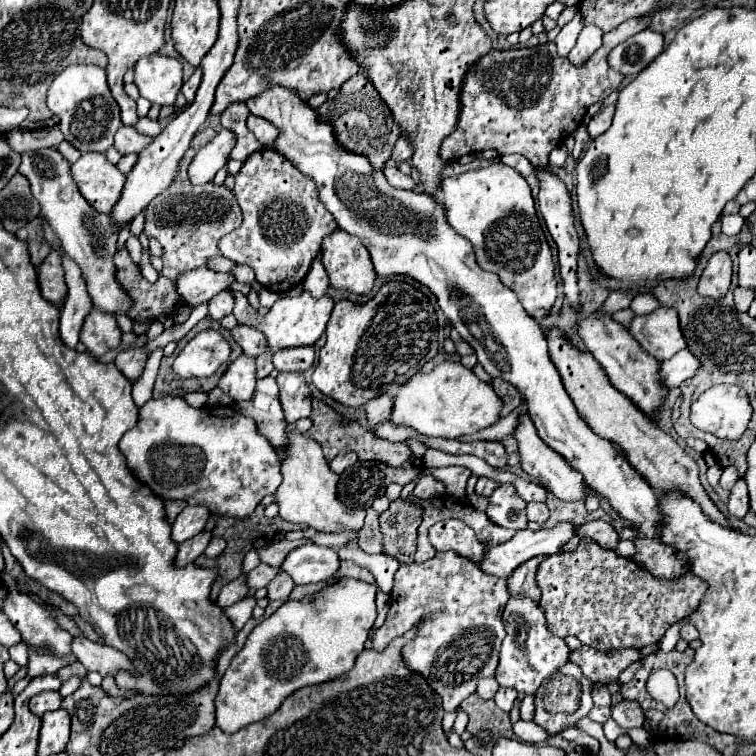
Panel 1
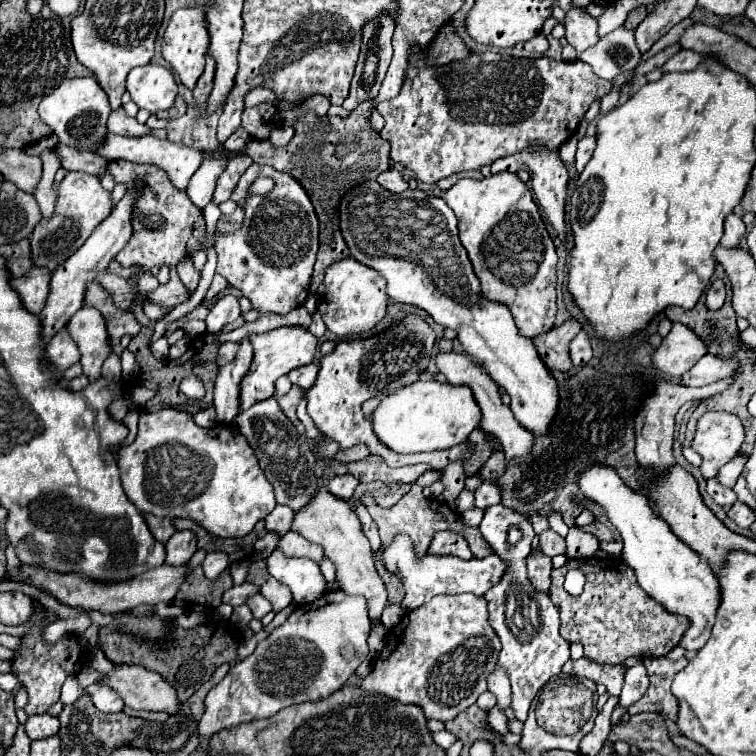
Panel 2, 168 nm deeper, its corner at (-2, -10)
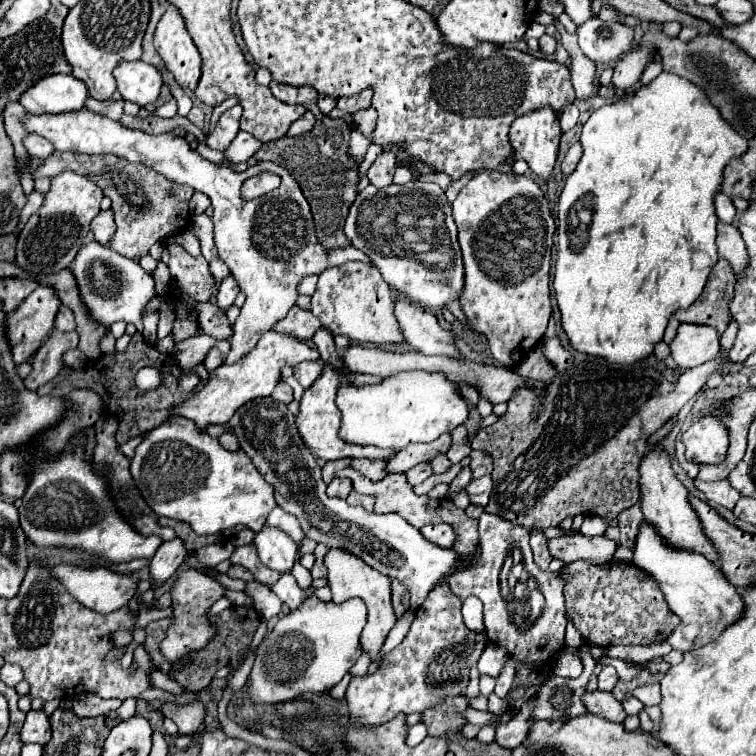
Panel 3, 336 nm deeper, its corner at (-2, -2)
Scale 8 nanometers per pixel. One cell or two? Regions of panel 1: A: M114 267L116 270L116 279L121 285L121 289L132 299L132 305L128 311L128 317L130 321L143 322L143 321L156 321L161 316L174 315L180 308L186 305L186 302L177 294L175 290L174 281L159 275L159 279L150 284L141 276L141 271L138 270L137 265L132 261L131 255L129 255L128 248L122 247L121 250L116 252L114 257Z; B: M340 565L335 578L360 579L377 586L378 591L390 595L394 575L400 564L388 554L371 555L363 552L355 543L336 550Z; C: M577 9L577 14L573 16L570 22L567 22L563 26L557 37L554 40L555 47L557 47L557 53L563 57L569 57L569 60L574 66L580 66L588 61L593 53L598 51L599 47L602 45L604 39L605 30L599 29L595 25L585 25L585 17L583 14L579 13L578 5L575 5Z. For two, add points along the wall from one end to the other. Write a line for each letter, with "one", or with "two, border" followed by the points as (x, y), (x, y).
A: one
B: two, border (340, 561), (351, 559), (364, 567), (374, 578), (376, 584)
C: two, border (584, 24), (577, 35), (574, 45), (569, 50), (568, 56)

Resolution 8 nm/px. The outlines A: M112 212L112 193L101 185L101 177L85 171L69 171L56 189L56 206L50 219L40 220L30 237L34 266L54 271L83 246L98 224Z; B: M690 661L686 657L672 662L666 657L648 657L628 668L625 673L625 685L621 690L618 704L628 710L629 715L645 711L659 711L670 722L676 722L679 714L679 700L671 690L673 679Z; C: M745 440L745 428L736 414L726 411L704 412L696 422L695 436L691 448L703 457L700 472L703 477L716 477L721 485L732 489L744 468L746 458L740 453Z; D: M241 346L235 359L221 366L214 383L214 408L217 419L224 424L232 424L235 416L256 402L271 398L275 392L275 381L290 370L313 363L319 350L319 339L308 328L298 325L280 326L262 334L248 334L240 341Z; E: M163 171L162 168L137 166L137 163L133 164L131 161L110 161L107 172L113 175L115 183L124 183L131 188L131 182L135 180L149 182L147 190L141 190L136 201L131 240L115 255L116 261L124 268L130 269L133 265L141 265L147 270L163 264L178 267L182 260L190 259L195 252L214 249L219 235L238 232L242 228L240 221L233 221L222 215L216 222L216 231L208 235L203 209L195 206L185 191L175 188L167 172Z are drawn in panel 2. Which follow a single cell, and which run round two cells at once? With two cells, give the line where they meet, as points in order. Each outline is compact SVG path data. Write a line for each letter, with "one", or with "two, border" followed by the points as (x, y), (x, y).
A: one
B: two, border (642, 662), (649, 683), (644, 692), (627, 708)
C: two, border (739, 453), (728, 460), (718, 470), (716, 476)
D: two, border (248, 337), (253, 354), (248, 370), (240, 384), (239, 400), (241, 410)
E: one

